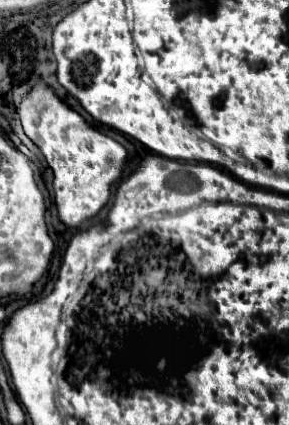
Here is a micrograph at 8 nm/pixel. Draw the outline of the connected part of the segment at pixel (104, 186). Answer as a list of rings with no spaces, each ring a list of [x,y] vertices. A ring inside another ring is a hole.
[[[37,83],[33,91],[23,99],[19,107],[23,131],[41,149],[49,167],[55,173],[55,205],[61,221],[67,227],[79,227],[85,219],[99,213],[99,209],[109,201],[111,187],[117,183],[127,149],[113,141],[111,137],[93,129],[81,115],[69,109],[55,93],[43,83]]]

